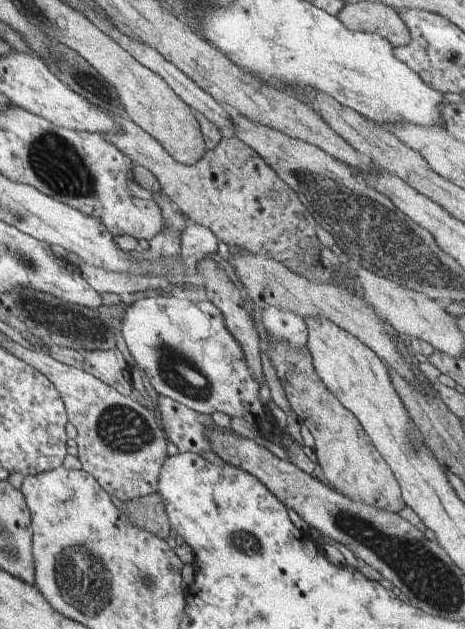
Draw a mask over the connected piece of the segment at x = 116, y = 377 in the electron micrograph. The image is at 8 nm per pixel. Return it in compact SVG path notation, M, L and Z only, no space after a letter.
M116 346L105 350L81 351L84 356L83 368L104 383L129 397L134 386L130 366Z

